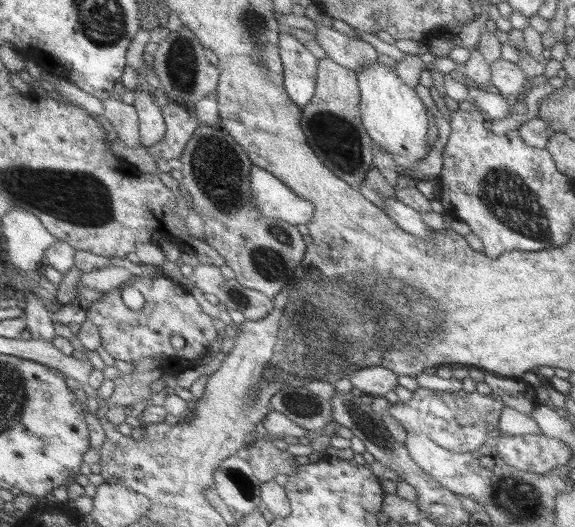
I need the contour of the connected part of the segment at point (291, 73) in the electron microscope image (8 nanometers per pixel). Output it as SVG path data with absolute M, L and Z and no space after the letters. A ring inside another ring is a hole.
M285 30L279 36L279 57L283 63L283 87L287 97L301 108L312 100L316 86L317 58L292 33Z

